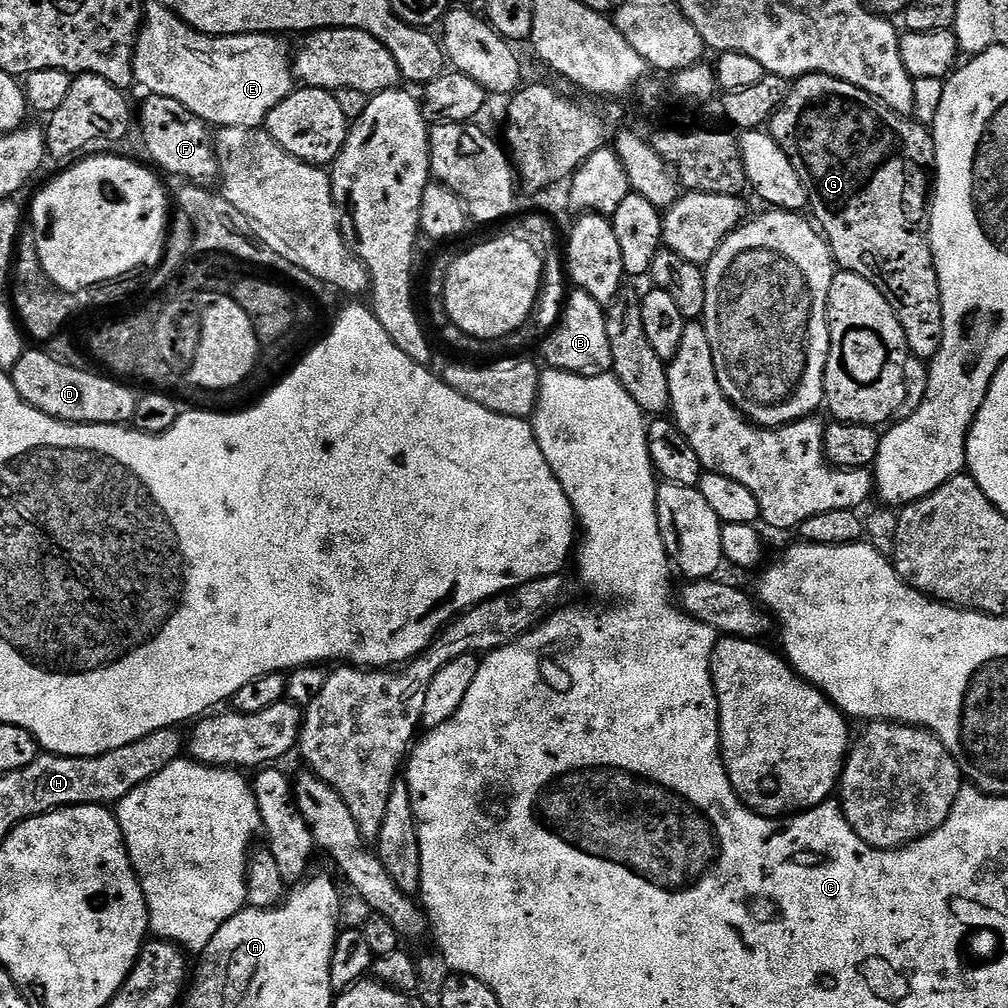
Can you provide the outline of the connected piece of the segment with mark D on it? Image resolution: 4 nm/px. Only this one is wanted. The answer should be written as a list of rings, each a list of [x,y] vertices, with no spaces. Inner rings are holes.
[[[25,350],[22,358],[10,369],[10,375],[14,386],[31,408],[37,408],[42,414],[46,414],[55,420],[64,420],[68,424],[118,424],[127,425],[131,421],[136,409],[137,393],[132,393],[124,384],[119,384],[111,375],[99,376],[96,372],[87,372],[87,367],[62,366],[50,358],[47,350],[32,352]]]

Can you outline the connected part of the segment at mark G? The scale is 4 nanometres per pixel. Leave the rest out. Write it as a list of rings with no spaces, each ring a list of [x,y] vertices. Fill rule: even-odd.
[[[806,74],[798,80],[791,81],[788,97],[784,99],[777,112],[772,115],[770,134],[774,138],[774,142],[778,142],[781,150],[791,158],[794,170],[798,170],[798,178],[808,195],[811,219],[815,221],[824,239],[828,241],[828,249],[832,251],[833,261],[843,271],[862,274],[862,278],[866,278],[866,282],[870,282],[879,290],[882,298],[886,298],[886,302],[890,302],[890,306],[906,334],[909,353],[928,362],[938,354],[938,350],[942,346],[942,298],[938,286],[938,274],[932,257],[932,247],[928,241],[930,193],[934,188],[936,151],[931,131],[925,125],[923,128],[918,121],[908,121],[908,119],[907,115],[890,110],[881,100],[876,100],[870,94],[866,94],[866,90],[862,90],[850,82],[842,82],[838,78],[826,74]]]

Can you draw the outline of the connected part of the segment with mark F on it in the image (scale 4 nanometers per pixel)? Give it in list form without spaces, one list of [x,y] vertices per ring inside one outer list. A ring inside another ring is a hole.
[[[151,94],[145,95],[143,98],[145,99],[144,105],[141,106],[140,112],[138,108],[138,128],[140,124],[140,136],[144,139],[144,148],[148,151],[149,158],[153,160],[151,163],[157,169],[165,168],[170,175],[180,176],[176,178],[183,178],[193,184],[215,185],[212,183],[220,180],[220,160],[216,157],[214,136],[209,125],[190,110],[186,110],[186,106],[182,106],[182,102],[174,102],[174,98],[162,98]]]

